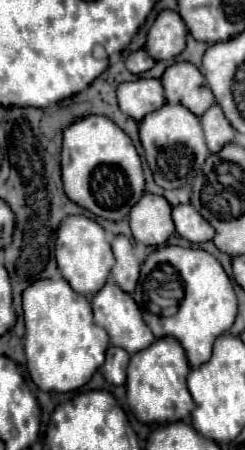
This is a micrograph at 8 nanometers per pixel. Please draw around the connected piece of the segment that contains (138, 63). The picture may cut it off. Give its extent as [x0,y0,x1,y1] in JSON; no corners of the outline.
[126,50,154,74]

